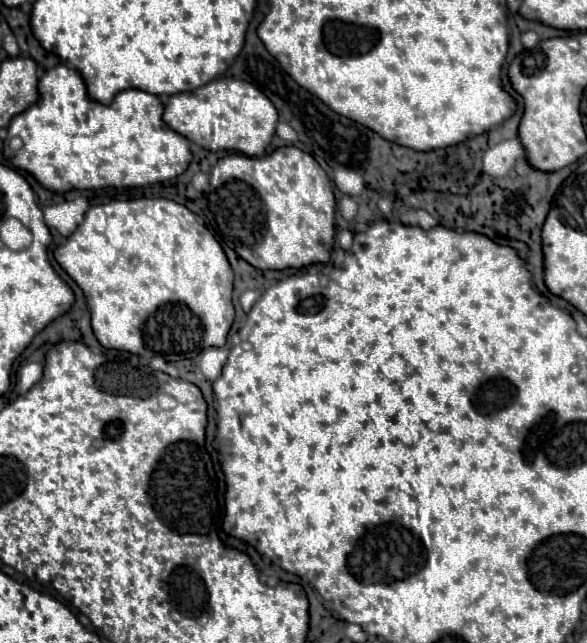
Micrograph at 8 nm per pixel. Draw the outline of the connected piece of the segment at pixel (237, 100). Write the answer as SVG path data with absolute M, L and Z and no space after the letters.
M225 77L225 81L211 81L199 87L199 91L171 95L163 111L163 121L175 133L207 151L237 151L259 157L275 135L277 109L251 83Z

